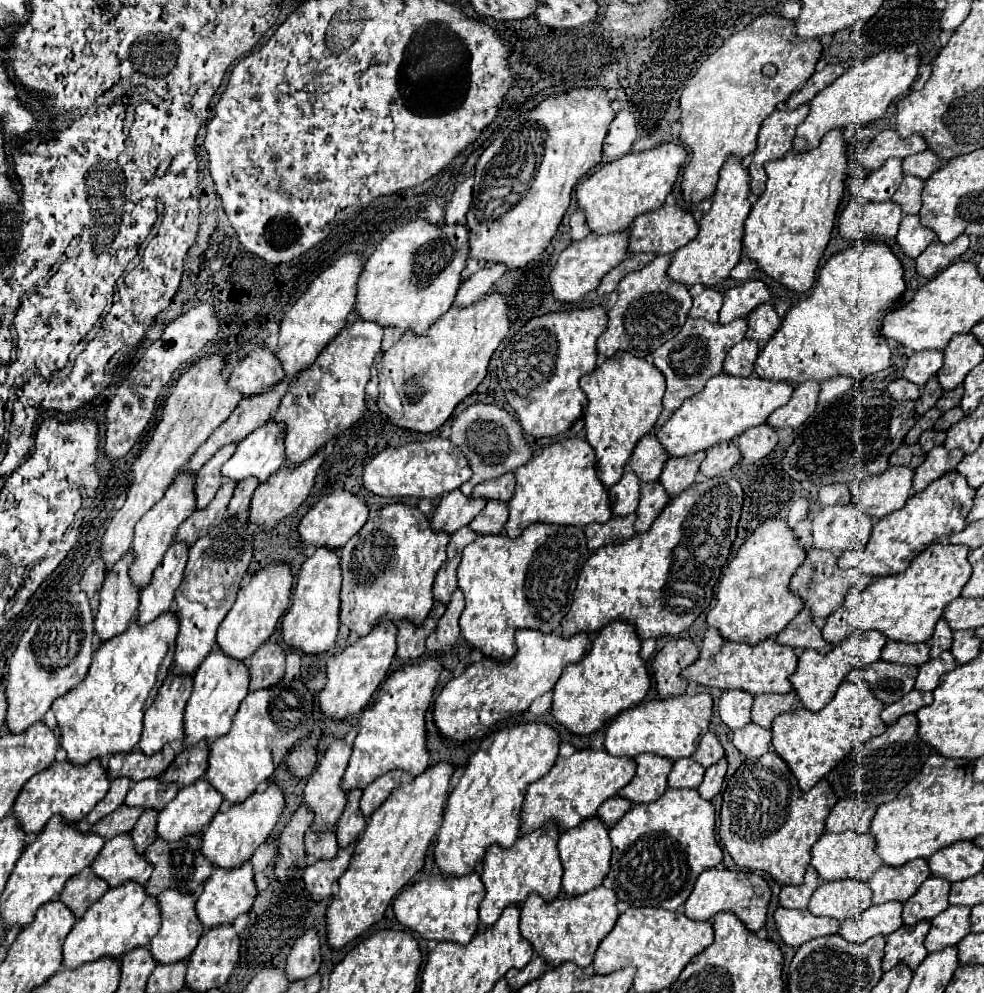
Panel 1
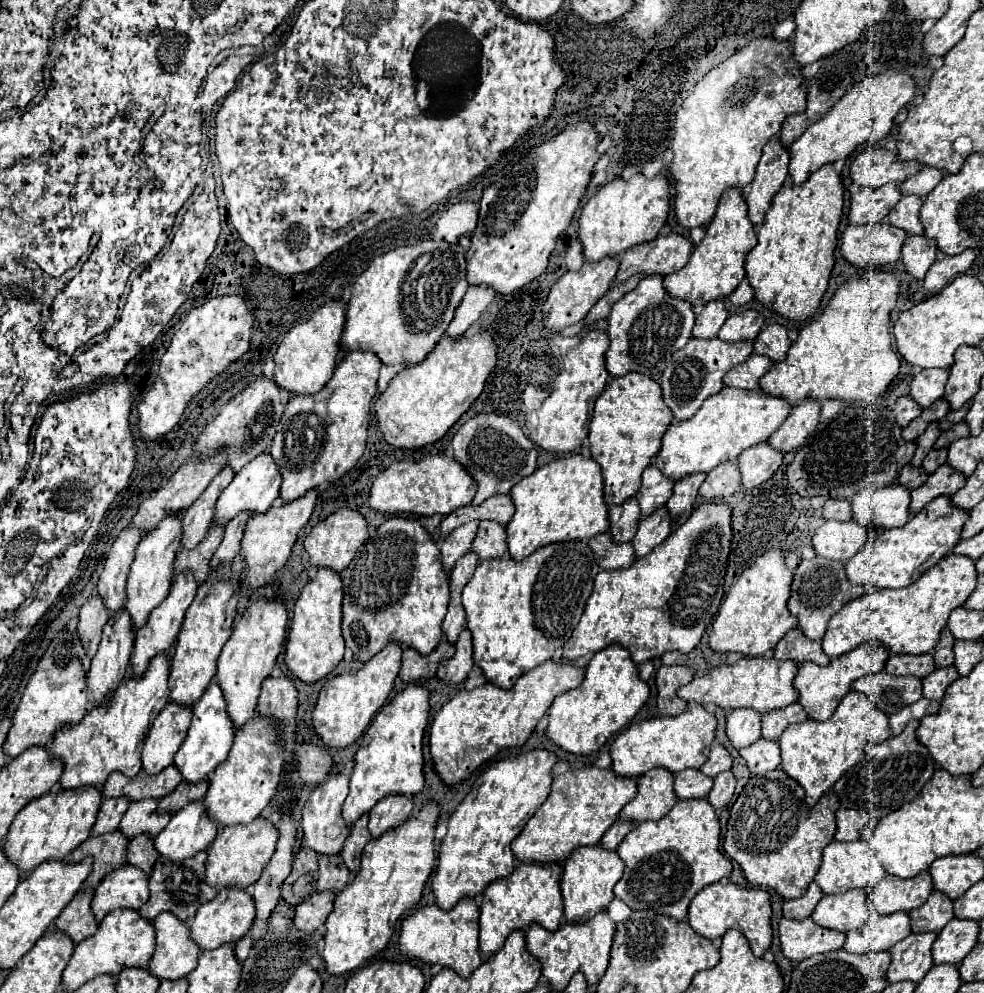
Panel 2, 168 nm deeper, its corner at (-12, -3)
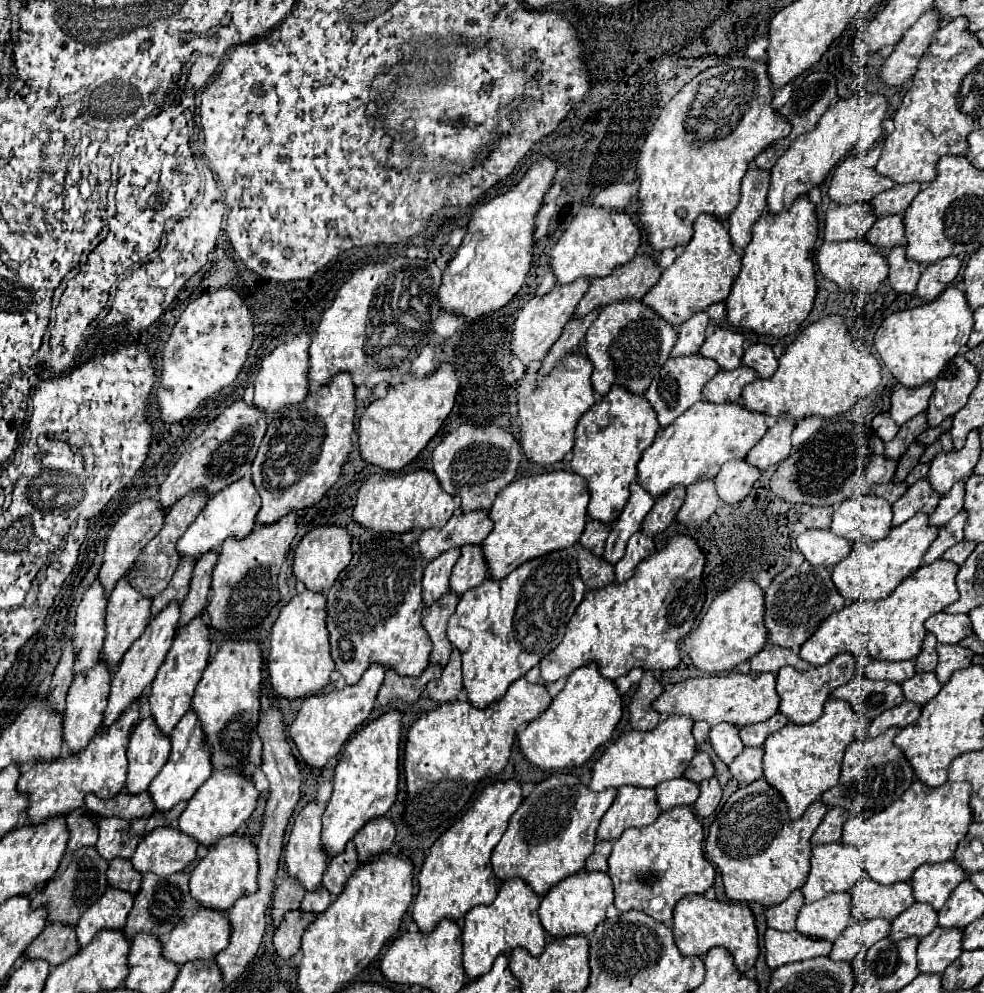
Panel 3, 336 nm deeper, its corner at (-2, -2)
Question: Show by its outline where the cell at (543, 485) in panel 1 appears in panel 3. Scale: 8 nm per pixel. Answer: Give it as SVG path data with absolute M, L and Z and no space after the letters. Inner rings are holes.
M566 471L522 477L506 487L506 491L500 491L488 513L494 527L482 543L482 555L490 579L504 579L526 561L578 543L586 525L588 495L584 479Z

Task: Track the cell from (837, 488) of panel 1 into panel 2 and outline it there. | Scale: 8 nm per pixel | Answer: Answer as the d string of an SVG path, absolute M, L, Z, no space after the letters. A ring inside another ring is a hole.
M828 498L826 504L824 504L824 518L826 520L850 520L852 512L850 512L850 502L848 500L838 500L838 498Z

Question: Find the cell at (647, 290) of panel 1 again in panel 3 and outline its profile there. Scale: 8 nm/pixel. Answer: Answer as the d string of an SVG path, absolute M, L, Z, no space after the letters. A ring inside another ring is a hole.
M612 303L610 307L604 307L590 325L584 343L586 357L594 367L594 391L606 395L612 385L618 385L634 395L642 395L666 363L676 337L676 331L664 319L658 319L644 303Z

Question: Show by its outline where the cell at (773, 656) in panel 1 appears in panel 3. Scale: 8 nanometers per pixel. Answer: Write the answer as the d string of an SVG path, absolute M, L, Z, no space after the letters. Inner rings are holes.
M736 671L724 675L708 675L686 679L676 683L670 691L666 689L654 703L654 711L660 715L688 715L692 721L706 721L710 727L718 723L730 723L738 729L770 719L778 711L778 693L776 693L776 677L770 673L746 673L740 675Z

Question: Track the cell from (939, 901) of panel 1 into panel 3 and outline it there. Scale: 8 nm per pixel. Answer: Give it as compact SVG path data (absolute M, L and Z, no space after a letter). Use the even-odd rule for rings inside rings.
M914 903L900 913L890 925L890 939L900 941L906 937L924 937L938 925L936 911L928 903Z

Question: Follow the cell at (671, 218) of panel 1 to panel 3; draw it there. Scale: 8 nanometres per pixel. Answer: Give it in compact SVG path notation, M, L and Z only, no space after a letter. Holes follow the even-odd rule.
M636 255L626 267L614 271L606 279L594 279L588 293L578 303L574 317L580 319L598 307L606 307L614 301L642 299L660 279L660 269L650 255Z

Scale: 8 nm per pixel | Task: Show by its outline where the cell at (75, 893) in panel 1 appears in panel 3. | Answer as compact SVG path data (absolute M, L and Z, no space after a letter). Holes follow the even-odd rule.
M46 927L32 943L26 947L26 959L46 959L50 965L60 965L68 961L78 951L76 931L68 927Z

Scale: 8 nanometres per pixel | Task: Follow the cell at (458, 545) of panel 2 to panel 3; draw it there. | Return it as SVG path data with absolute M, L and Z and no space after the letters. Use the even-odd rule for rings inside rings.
M456 547L446 551L446 555L440 555L438 559L434 559L434 563L426 565L424 577L422 577L422 599L426 607L430 607L432 603L436 603L448 593L450 571L456 565L458 557L460 557L460 551Z

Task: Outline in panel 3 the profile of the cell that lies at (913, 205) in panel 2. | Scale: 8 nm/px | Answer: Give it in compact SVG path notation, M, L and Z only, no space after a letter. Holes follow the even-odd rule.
M882 217L872 225L868 235L864 237L870 245L880 249L892 249L898 245L906 245L904 237L904 223L902 217Z

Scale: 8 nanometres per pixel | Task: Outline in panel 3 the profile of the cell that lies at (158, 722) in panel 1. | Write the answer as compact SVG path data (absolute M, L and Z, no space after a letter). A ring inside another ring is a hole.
M152 717L136 723L128 745L128 779L126 791L138 795L148 789L170 755L170 739L158 731Z

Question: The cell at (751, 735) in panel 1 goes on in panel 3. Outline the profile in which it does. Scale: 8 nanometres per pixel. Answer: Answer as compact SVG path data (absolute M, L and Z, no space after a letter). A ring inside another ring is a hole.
M746 747L728 767L732 777L744 785L758 781L762 777L762 755L764 751L760 747Z

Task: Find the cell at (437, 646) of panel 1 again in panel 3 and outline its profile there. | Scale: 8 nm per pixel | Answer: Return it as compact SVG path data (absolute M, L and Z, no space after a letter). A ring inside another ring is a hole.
M454 649L450 655L448 665L442 671L442 677L438 681L430 681L426 687L426 693L430 699L438 703L450 703L456 701L462 691L462 669L460 669L460 653Z

